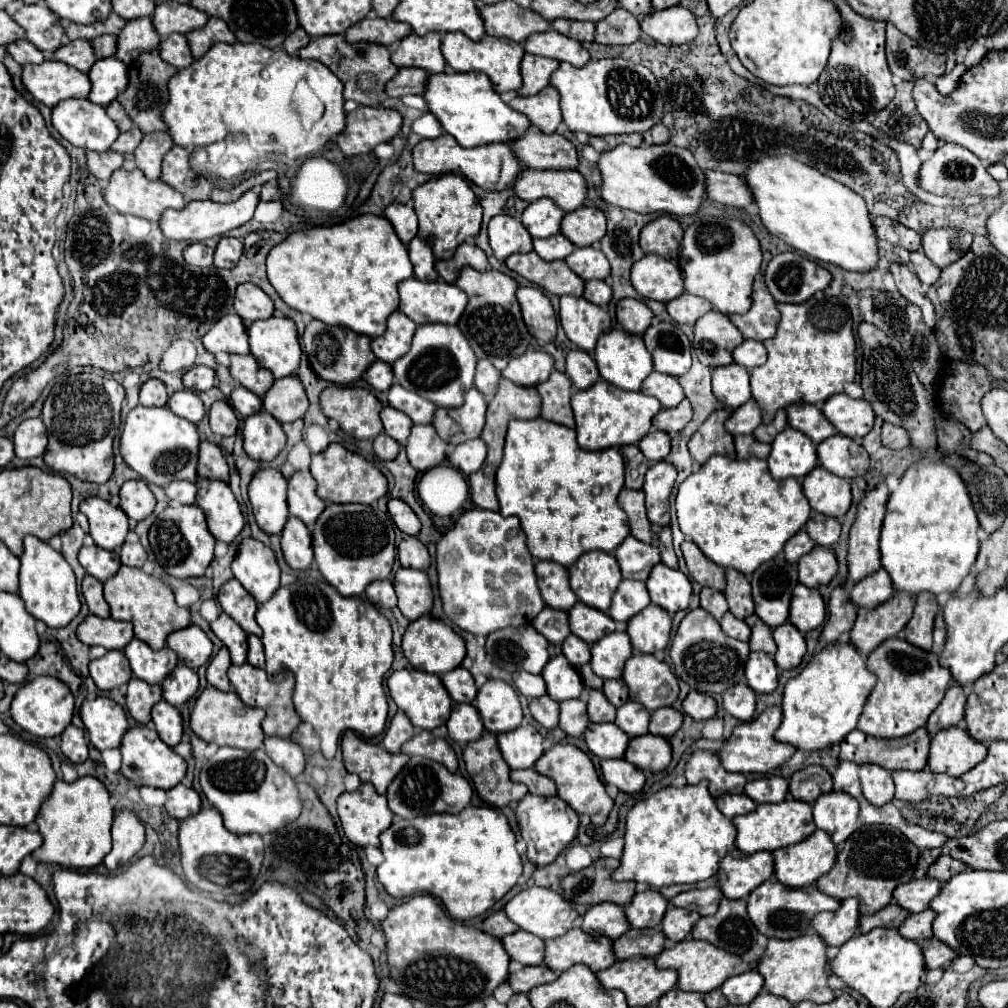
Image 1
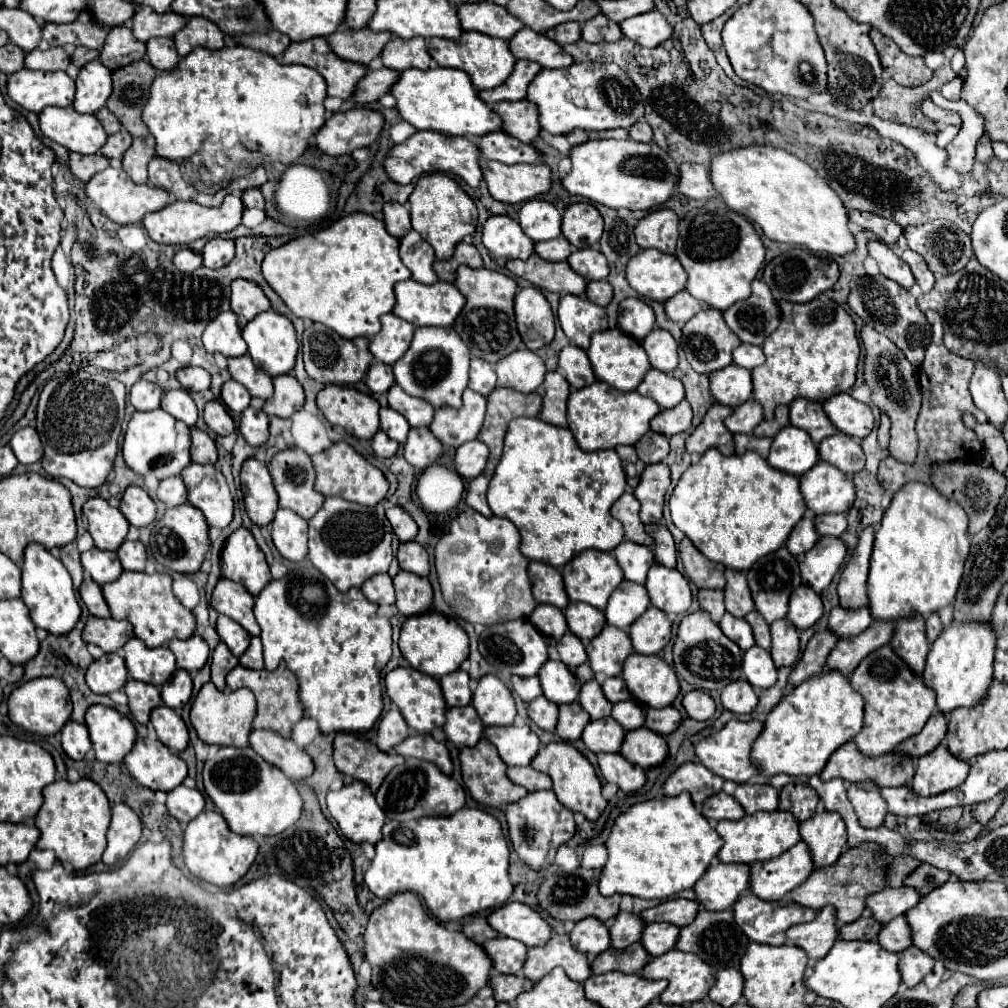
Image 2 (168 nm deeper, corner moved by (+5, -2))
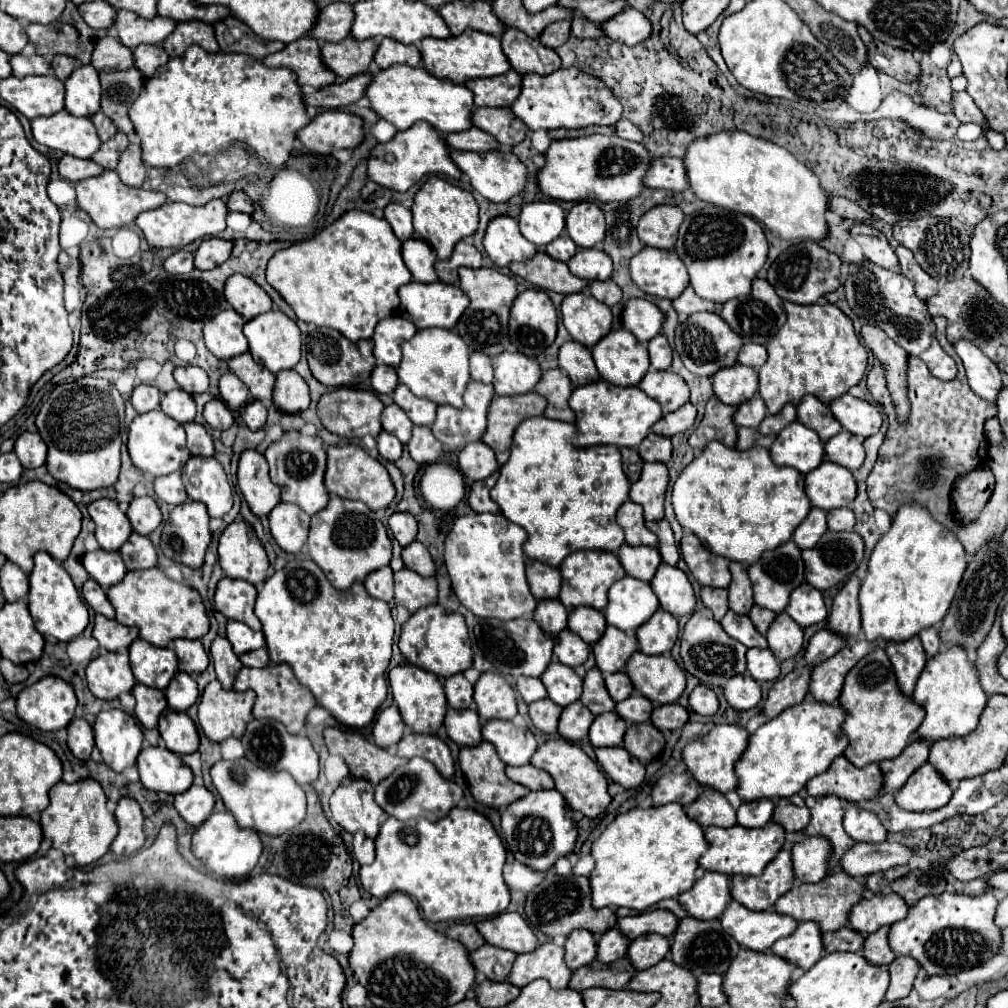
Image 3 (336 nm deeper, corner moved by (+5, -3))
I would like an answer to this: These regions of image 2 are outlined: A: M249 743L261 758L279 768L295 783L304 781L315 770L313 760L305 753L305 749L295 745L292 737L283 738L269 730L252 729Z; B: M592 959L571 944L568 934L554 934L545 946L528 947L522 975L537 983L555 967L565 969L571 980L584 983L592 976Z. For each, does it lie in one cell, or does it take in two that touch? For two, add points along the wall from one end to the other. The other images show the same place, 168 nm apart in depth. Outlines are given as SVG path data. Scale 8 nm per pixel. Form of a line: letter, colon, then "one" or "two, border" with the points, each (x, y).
A: one
B: one

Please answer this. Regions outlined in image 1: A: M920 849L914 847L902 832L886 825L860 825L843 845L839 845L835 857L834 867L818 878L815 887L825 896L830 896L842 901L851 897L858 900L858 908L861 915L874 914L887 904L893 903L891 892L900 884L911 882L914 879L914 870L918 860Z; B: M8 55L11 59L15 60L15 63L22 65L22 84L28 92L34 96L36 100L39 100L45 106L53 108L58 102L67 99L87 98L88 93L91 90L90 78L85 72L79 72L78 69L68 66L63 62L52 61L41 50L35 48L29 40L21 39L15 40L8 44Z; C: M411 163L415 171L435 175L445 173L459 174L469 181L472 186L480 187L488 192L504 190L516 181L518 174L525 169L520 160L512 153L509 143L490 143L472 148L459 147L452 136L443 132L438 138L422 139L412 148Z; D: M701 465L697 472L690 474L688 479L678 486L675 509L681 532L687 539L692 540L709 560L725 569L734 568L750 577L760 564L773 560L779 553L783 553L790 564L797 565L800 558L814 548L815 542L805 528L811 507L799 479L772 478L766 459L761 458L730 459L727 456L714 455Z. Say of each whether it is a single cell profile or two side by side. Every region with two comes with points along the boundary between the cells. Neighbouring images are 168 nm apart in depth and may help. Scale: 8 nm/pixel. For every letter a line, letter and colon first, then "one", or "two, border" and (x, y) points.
A: one
B: two, border (46, 56), (40, 63), (24, 63), (22, 65)
C: one
D: two, border (804, 527), (783, 546), (783, 552)

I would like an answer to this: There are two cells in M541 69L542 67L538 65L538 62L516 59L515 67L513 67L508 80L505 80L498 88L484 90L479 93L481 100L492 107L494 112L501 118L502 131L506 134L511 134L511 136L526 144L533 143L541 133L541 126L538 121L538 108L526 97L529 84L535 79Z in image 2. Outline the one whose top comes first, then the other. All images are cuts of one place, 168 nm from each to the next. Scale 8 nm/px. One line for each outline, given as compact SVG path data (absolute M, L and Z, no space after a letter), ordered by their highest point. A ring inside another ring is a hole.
M516 59L515 67L508 80L505 80L498 88L482 91L479 97L490 107L501 101L523 100L527 95L529 84L541 69L538 62Z
M527 97L518 101L501 101L493 104L492 109L502 121L502 131L529 144L540 136L538 108Z

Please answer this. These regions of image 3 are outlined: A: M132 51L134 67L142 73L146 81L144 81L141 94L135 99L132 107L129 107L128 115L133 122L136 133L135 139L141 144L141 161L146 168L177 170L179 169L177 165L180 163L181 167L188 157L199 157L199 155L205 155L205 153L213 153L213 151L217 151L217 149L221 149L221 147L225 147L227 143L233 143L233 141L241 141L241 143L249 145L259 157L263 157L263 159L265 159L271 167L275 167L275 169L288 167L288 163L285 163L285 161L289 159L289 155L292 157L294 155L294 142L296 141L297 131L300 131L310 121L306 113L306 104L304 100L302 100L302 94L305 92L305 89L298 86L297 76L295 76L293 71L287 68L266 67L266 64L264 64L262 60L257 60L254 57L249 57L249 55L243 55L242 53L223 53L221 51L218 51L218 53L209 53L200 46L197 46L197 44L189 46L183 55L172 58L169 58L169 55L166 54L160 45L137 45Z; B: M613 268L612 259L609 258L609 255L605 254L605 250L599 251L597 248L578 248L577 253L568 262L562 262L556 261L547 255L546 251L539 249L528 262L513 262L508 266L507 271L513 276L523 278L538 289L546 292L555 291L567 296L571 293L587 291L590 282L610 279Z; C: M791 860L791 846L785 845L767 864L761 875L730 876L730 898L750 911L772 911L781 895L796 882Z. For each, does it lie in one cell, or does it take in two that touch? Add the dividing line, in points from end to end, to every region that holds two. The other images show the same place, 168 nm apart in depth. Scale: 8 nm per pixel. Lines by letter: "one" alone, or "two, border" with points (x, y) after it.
A: two, border (169, 58), (165, 64), (146, 79)
B: two, border (567, 262), (566, 265), (574, 274), (590, 281)
C: one

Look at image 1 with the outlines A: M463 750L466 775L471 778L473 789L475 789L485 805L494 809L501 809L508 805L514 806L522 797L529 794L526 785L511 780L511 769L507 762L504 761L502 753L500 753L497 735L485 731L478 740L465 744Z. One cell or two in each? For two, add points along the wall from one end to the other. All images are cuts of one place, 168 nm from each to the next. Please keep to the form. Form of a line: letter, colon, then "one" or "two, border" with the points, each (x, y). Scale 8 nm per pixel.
A: one

